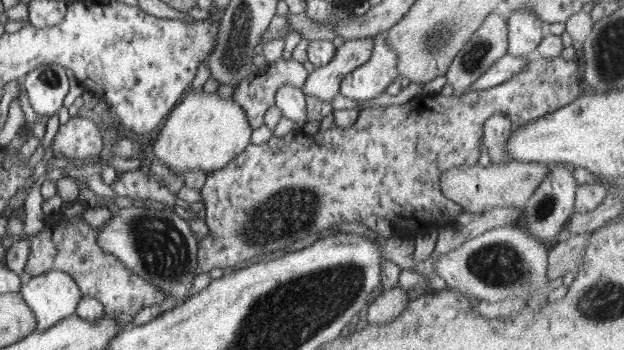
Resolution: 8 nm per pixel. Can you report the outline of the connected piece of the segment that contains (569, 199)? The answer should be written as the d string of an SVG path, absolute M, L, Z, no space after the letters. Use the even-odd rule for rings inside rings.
M549 164L549 169L547 178L539 183L534 195L528 200L520 223L531 236L542 240L547 247L553 246L564 237L565 226L571 223L571 218L575 215L574 200L579 185L573 177L573 167L566 164Z

